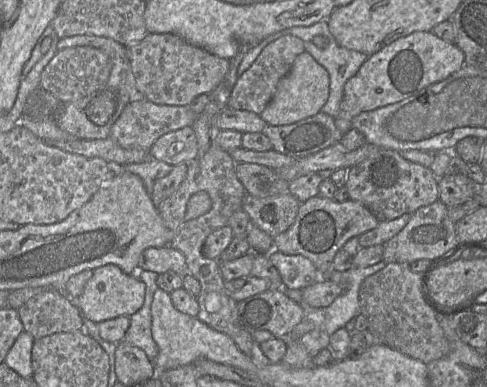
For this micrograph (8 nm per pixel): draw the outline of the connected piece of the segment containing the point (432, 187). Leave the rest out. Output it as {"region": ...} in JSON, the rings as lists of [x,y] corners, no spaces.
{"region":[[[381,149],[376,155],[350,167],[346,188],[349,199],[363,204],[379,221],[413,214],[420,207],[439,200],[438,179],[432,171],[404,159],[398,151],[391,149]]]}

